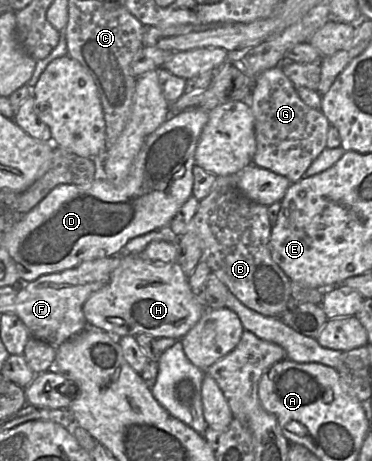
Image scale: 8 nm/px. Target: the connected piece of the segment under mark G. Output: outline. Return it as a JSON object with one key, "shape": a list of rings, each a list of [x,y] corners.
{"shape":[[[281,65],[258,75],[249,97],[249,105],[255,119],[257,143],[252,164],[286,177],[291,184],[299,181],[326,148],[330,126],[328,119],[321,110],[311,108],[302,101]]]}

